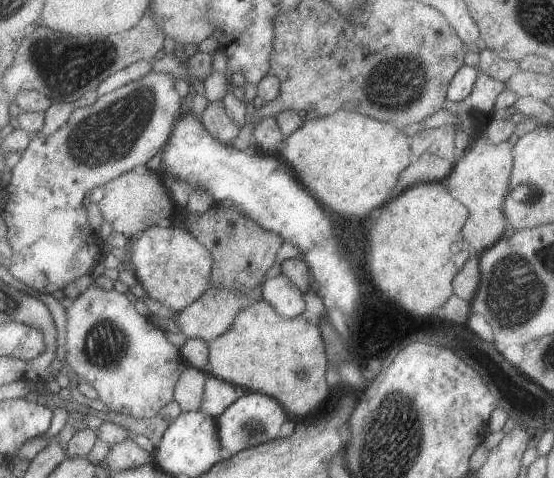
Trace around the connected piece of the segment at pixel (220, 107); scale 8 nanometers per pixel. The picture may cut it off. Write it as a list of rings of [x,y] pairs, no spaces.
[[[222,100],[212,102],[202,120],[210,133],[213,133],[220,141],[227,144],[231,144],[235,139],[239,138],[242,123],[244,124],[244,122],[236,121],[235,118],[229,115],[229,111]]]

